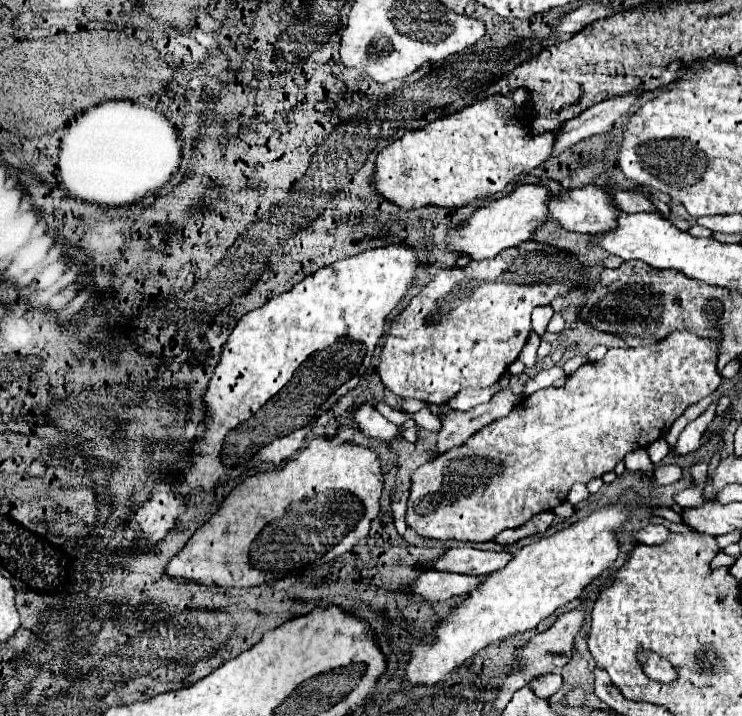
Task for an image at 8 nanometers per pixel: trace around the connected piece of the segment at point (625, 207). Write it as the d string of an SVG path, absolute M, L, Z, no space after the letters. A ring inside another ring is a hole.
M616 191L614 201L626 213L658 213L656 205L642 191Z

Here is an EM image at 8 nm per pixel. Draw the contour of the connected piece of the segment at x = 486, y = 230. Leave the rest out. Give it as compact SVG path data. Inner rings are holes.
M520 185L510 195L496 199L496 201L484 201L478 205L478 211L464 221L460 227L452 227L448 231L448 249L466 253L476 261L482 259L494 259L500 251L508 247L518 247L522 241L528 241L534 237L538 227L550 221L550 189L546 185Z

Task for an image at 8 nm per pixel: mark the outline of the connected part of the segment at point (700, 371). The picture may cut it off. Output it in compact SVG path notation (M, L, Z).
M676 329L674 333L670 333L670 337L648 345L648 347L610 347L606 357L602 361L588 361L584 363L576 373L572 373L566 383L562 387L544 387L536 393L532 393L530 397L526 397L526 401L522 399L508 417L498 419L490 425L486 425L484 429L480 429L476 435L472 435L464 445L460 445L458 449L450 449L442 455L438 455L434 461L424 463L422 467L418 467L412 475L412 487L410 487L410 499L408 499L408 511L406 511L406 523L408 527L412 527L418 535L422 537L432 537L432 539L460 539L460 541L490 541L494 539L500 531L504 529L514 529L524 525L528 519L532 519L536 513L540 511L552 511L556 505L560 505L570 487L574 483L588 483L594 477L602 477L608 471L614 471L616 463L622 461L630 451L636 449L644 449L648 447L652 441L662 439L670 425L694 403L698 403L700 399L704 399L706 395L710 395L712 391L716 391L716 387L720 385L720 375L716 369L716 361L718 361L718 349L720 349L722 339L720 337L698 337L696 333L690 333L688 329Z

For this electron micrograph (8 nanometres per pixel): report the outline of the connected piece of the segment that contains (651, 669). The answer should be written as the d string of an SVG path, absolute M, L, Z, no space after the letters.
M638 653L638 659L642 661L644 669L646 669L646 675L656 679L656 681L662 681L662 683L668 683L668 681L674 681L676 679L676 671L674 667L664 661L662 657L658 657L656 653Z

